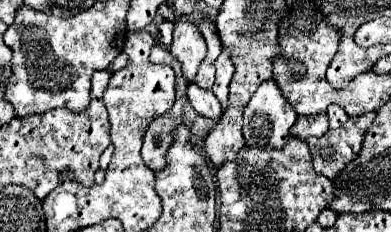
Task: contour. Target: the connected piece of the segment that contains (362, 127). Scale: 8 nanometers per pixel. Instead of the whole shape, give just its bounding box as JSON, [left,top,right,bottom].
[307,113,375,179]

